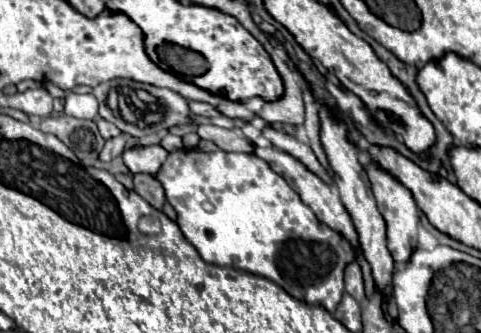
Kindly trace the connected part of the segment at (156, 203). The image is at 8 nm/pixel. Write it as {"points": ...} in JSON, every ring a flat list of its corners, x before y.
{"points":[[134,174,134,190,154,208,162,208,166,198,160,182,150,174]]}

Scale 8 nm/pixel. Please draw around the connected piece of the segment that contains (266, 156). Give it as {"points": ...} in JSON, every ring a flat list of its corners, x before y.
{"points":[[252,144,252,148,254,148,254,154,256,154,258,158,266,160,266,162,270,164,270,168,272,168,274,172,278,172,278,176,282,176,282,178,290,184,290,188,294,188,294,192,298,192,300,200,302,200,306,206,310,206,310,208,314,210,314,214,318,216,318,220,322,220,322,222,324,222,326,226,330,226,332,230,340,232,344,238,348,238,348,240,358,248,358,234,356,234,356,230,354,230,354,224,352,224,352,220,350,220,350,214,346,212,344,204,340,202,338,192,334,192,332,186,328,186,324,180,320,180,314,172,310,172,298,158,290,156,288,152,282,152,282,150,278,150,278,148,274,148,274,146,260,148,260,146,256,146,256,144]]}

